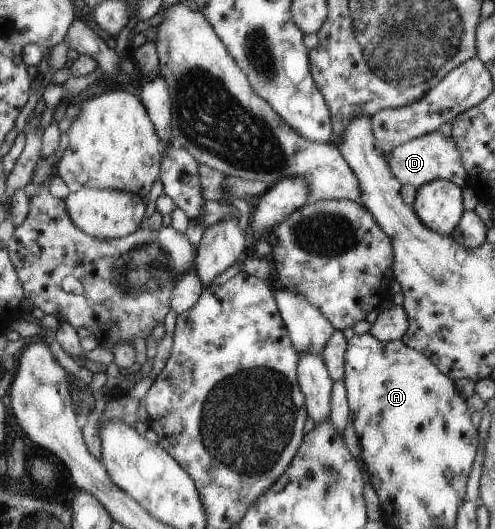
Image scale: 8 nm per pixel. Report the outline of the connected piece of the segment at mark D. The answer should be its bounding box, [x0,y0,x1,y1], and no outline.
[386,130,467,189]

